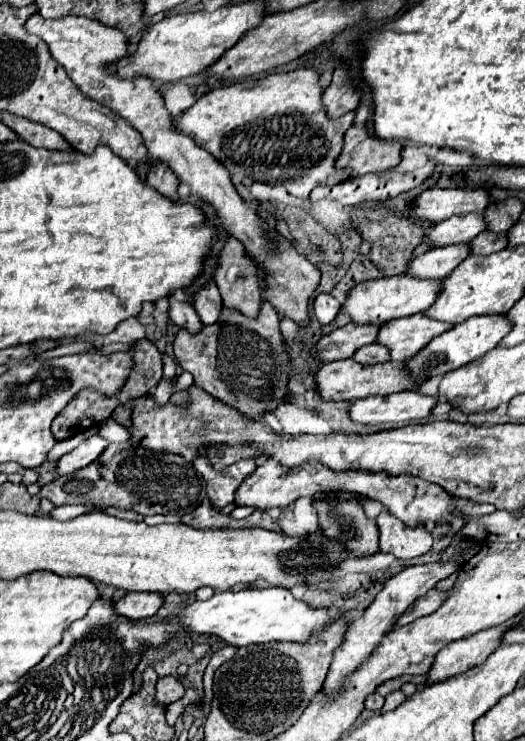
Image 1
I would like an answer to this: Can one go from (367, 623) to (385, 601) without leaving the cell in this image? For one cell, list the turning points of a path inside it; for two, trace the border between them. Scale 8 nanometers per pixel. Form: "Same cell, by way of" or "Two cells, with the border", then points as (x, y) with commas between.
Same cell, by way of (374, 612)

